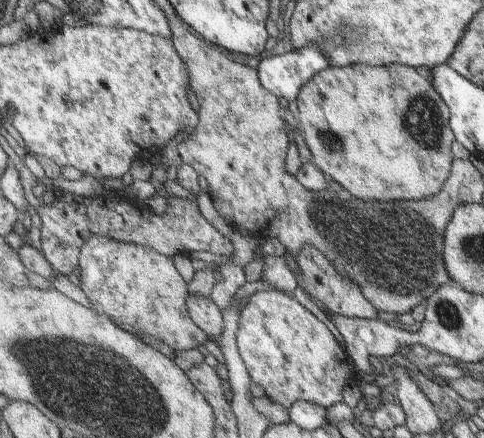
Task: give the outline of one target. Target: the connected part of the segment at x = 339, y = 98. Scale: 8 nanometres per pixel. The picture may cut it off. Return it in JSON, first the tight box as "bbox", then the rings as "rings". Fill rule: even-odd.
{"bbox":[297,63,455,202],"rings":[[[356,63],[343,66],[343,68],[328,67],[322,72],[317,72],[297,92],[297,121],[298,127],[303,134],[303,140],[311,153],[312,164],[318,167],[321,172],[331,177],[339,186],[342,186],[353,198],[365,200],[365,202],[381,202],[381,200],[421,200],[429,198],[433,194],[441,191],[445,180],[448,179],[451,165],[451,152],[449,146],[455,141],[452,130],[448,125],[448,108],[443,104],[440,96],[433,90],[432,84],[427,82],[421,74],[417,74],[415,68],[399,65],[387,64],[387,66],[368,66],[367,64]]]}

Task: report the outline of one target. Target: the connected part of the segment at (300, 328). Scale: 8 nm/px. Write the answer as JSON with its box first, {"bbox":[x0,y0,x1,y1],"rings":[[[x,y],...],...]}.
{"bbox":[235,289,351,409],"rings":[[[272,289],[244,298],[237,318],[235,346],[250,380],[263,388],[264,397],[285,409],[297,400],[325,409],[342,402],[345,372],[351,372],[347,356],[331,332],[289,294]]]}

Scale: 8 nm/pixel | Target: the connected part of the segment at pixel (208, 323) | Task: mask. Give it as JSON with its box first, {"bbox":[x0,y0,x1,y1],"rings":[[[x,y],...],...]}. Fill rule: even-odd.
{"bbox":[185,294,221,338],"rings":[[[191,294],[185,304],[188,305],[188,316],[192,318],[193,324],[207,336],[219,338],[221,334],[221,316],[217,306],[201,296]]]}

